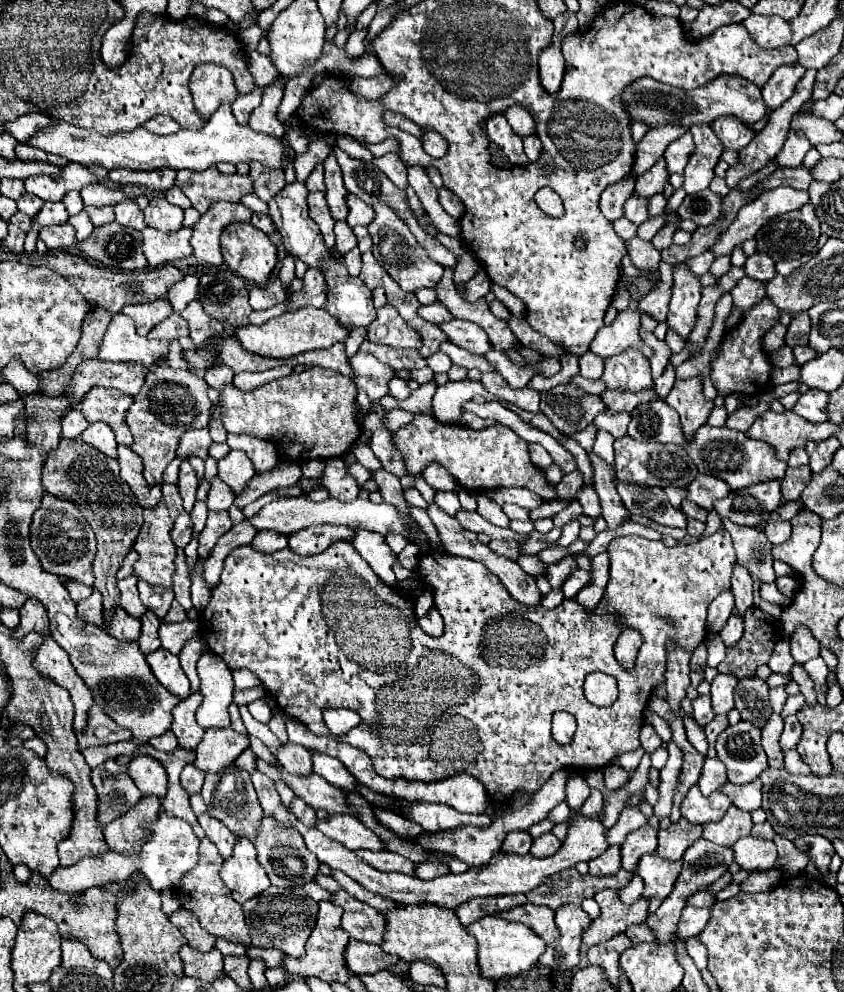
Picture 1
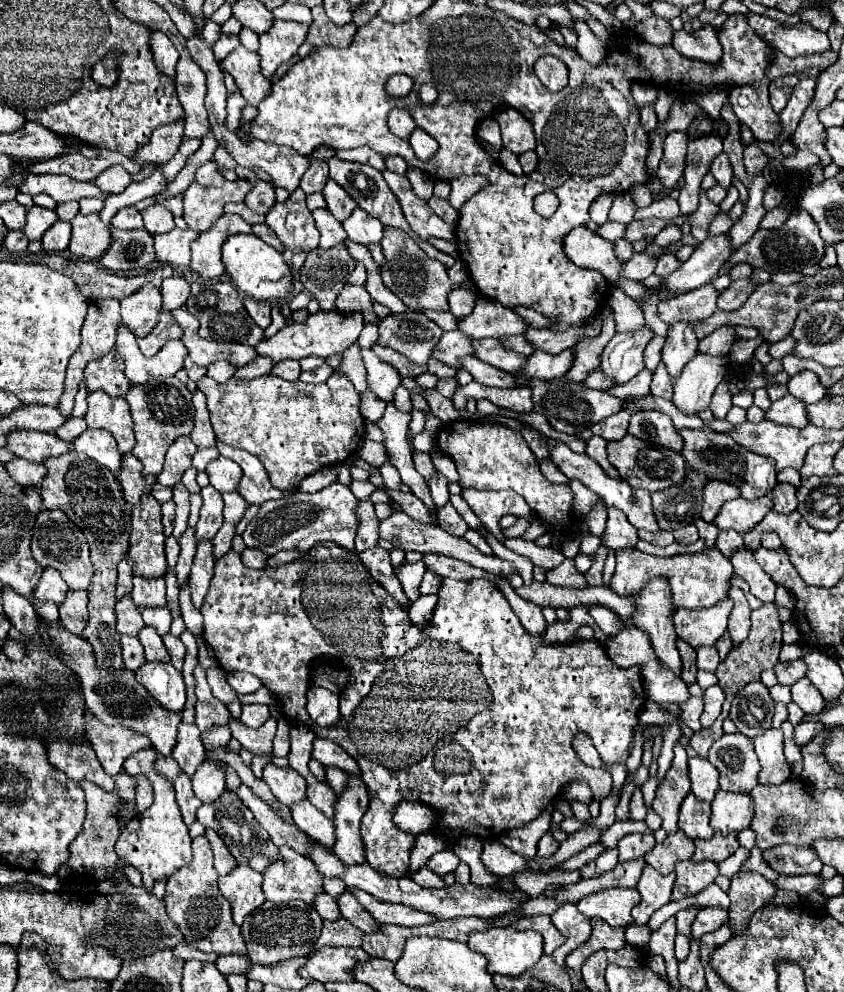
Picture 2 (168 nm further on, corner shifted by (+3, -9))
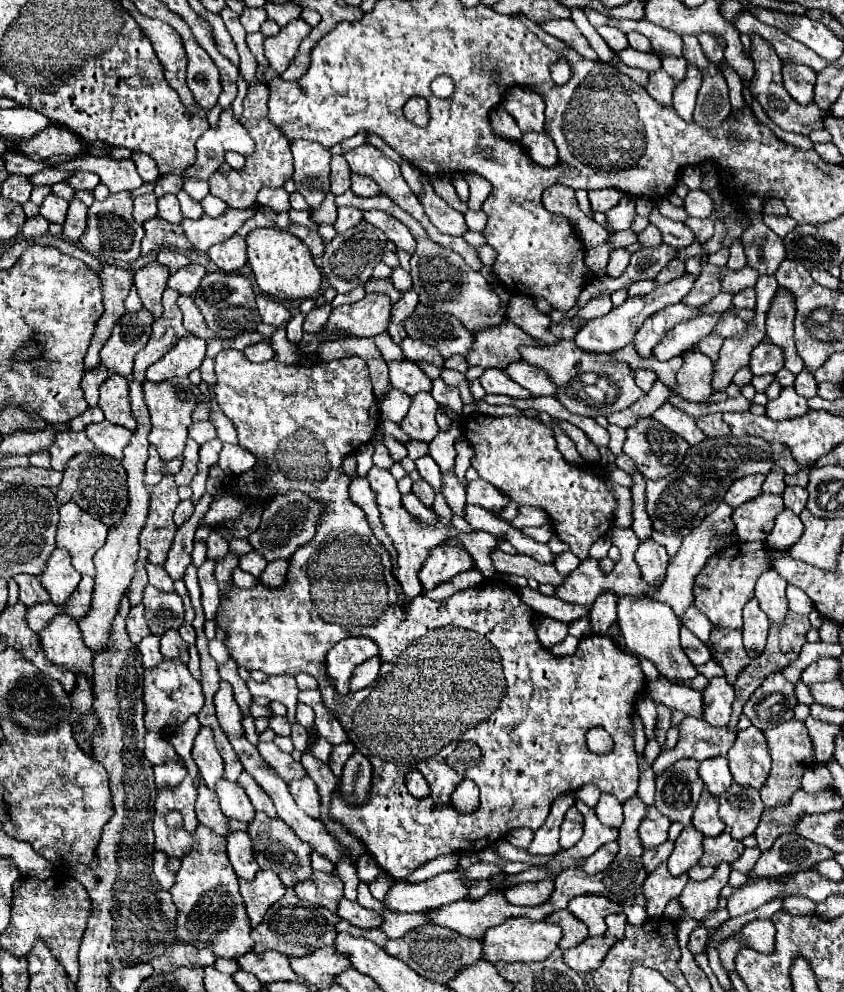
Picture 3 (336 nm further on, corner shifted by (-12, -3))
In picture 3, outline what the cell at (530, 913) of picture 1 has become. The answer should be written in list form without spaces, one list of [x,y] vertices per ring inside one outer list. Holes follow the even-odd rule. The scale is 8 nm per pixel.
[[[560,909],[560,911],[552,913],[552,915],[548,915],[546,921],[556,923],[556,925],[560,925],[564,929],[564,937],[560,939],[560,949],[562,951],[580,945],[588,937],[586,925],[580,919],[576,919],[568,909]]]

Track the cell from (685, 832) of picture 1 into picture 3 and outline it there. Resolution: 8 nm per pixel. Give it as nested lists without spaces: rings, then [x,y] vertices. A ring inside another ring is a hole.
[[[694,827],[682,829],[680,837],[676,839],[674,851],[668,857],[668,871],[674,877],[686,873],[690,867],[694,867],[698,863],[698,859],[702,857],[702,839],[704,837]]]

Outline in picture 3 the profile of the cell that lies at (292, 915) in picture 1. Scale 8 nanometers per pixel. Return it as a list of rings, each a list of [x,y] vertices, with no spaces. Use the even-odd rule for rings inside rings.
[[[292,889],[286,891],[286,895],[270,907],[270,911],[264,915],[264,921],[252,929],[252,939],[254,939],[254,949],[256,953],[264,953],[268,949],[282,951],[288,957],[302,957],[318,947],[324,945],[334,945],[336,939],[336,923],[340,919],[326,911],[324,907],[316,907],[310,903],[304,903],[302,899],[296,899],[296,893]],[[298,935],[298,939],[296,939]],[[292,937],[292,939],[290,939]]]

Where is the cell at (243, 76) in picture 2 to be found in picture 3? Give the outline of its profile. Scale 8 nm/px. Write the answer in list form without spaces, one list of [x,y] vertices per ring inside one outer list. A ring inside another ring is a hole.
[[[250,33],[250,35],[246,35],[246,43],[248,43],[250,51],[254,53],[254,57],[256,57],[258,65],[264,65],[264,67],[268,67],[268,61],[266,61],[266,57],[264,57],[264,49],[262,49],[264,35],[262,35],[262,33]]]

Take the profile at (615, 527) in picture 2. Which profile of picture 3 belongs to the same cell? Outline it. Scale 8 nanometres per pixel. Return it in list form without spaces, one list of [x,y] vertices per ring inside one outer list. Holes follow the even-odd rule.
[[[644,541],[640,543],[636,551],[636,563],[640,565],[640,571],[644,575],[646,583],[652,583],[654,587],[664,581],[664,571],[668,567],[668,555],[664,547],[660,547],[654,541]]]

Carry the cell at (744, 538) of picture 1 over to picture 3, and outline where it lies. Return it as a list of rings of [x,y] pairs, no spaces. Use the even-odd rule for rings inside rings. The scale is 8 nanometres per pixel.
[[[774,569],[760,575],[756,583],[754,597],[758,599],[758,605],[766,613],[770,623],[784,623],[786,619],[786,611],[788,611],[786,587],[788,583]]]

